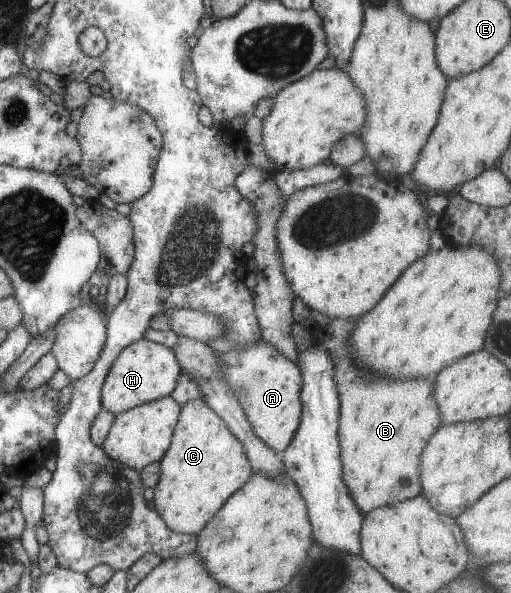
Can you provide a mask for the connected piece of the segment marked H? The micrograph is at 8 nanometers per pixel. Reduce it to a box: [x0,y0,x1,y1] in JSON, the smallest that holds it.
[100,337,180,416]

